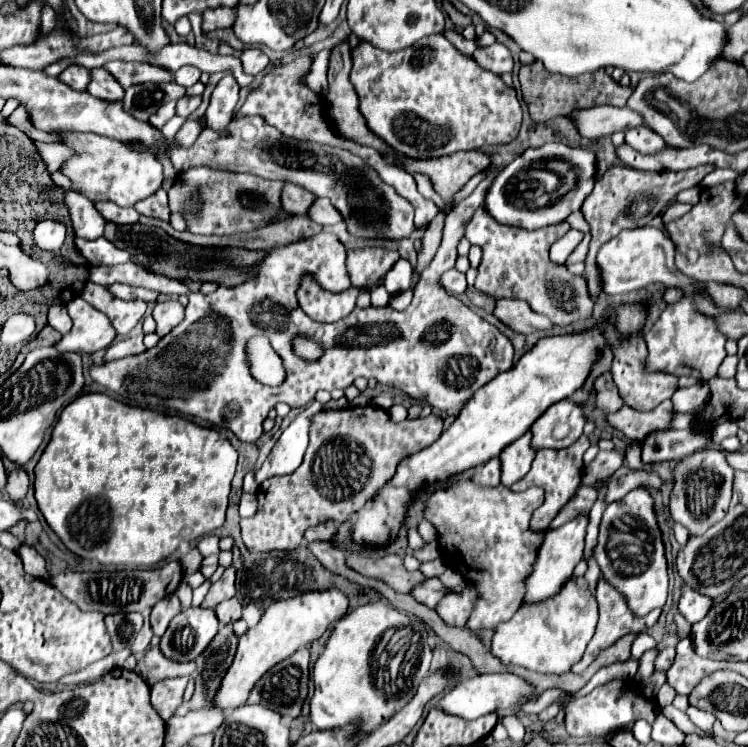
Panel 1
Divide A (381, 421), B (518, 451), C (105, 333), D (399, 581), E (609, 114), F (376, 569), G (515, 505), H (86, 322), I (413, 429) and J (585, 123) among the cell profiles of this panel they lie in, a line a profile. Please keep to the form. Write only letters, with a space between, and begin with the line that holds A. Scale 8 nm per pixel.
A I
B
C H
D F
E J
G

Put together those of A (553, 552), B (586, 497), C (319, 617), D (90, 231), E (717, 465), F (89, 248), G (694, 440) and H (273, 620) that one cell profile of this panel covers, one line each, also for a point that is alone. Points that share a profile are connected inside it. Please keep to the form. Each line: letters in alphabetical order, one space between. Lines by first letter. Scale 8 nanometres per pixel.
A
B
C H
D
E
F
G

